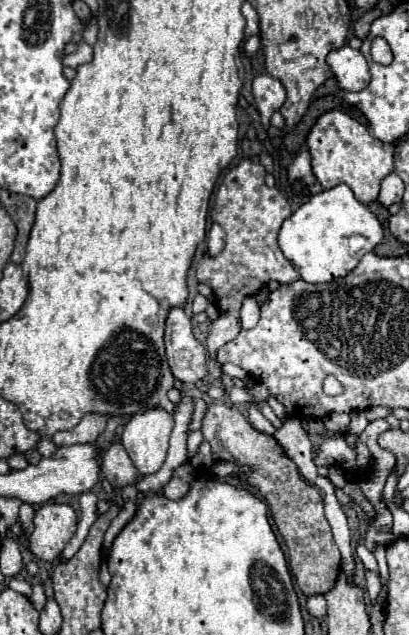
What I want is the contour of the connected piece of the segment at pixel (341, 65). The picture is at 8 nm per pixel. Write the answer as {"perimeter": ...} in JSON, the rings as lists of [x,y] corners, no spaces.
{"perimeter":[[[344,45],[340,49],[330,51],[326,63],[332,67],[338,83],[346,91],[362,91],[370,83],[368,63],[360,51]]]}

